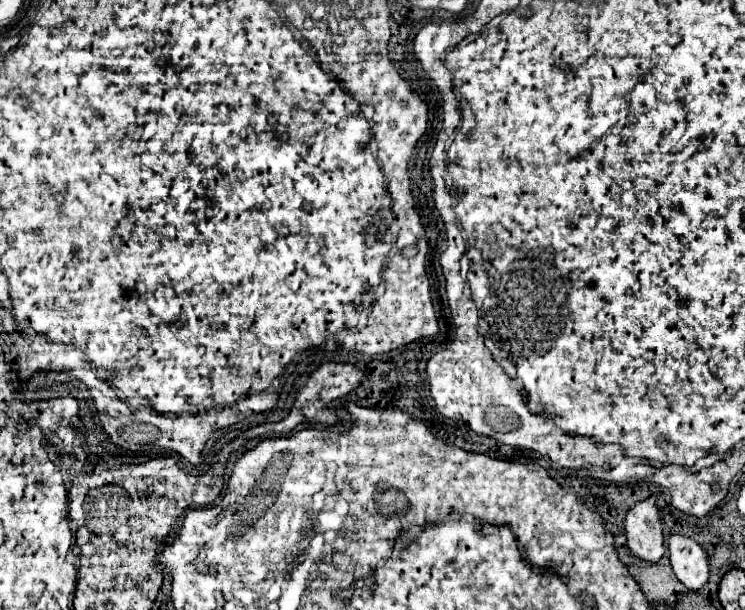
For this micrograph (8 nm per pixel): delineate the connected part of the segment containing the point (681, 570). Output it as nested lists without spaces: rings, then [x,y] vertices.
[[[670,534],[668,550],[676,578],[688,590],[700,590],[708,582],[708,554],[692,538],[680,534]]]

